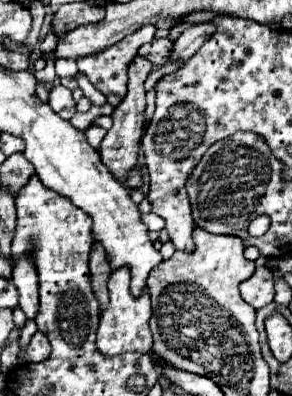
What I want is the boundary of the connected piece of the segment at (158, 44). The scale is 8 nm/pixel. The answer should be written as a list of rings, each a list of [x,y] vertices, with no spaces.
[[[155,37],[153,41],[141,45],[141,49],[139,49],[139,53],[155,65],[163,65],[171,57],[171,51],[173,51],[173,41],[167,37],[165,39]]]

